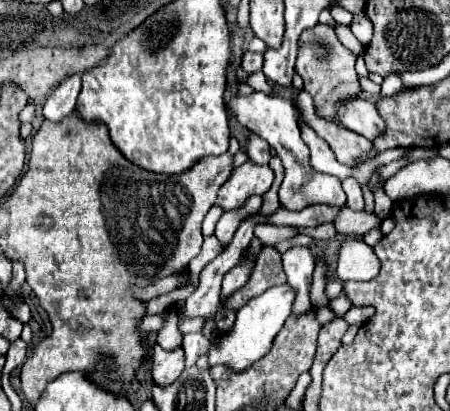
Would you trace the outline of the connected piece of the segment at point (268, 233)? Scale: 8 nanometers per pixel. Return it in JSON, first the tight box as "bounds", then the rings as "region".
{"bounds":[254,225,298,245],"region":[[[256,225],[254,235],[262,241],[262,245],[274,245],[286,239],[292,239],[298,235],[296,229],[288,229],[288,227],[274,227],[274,225]]]}

